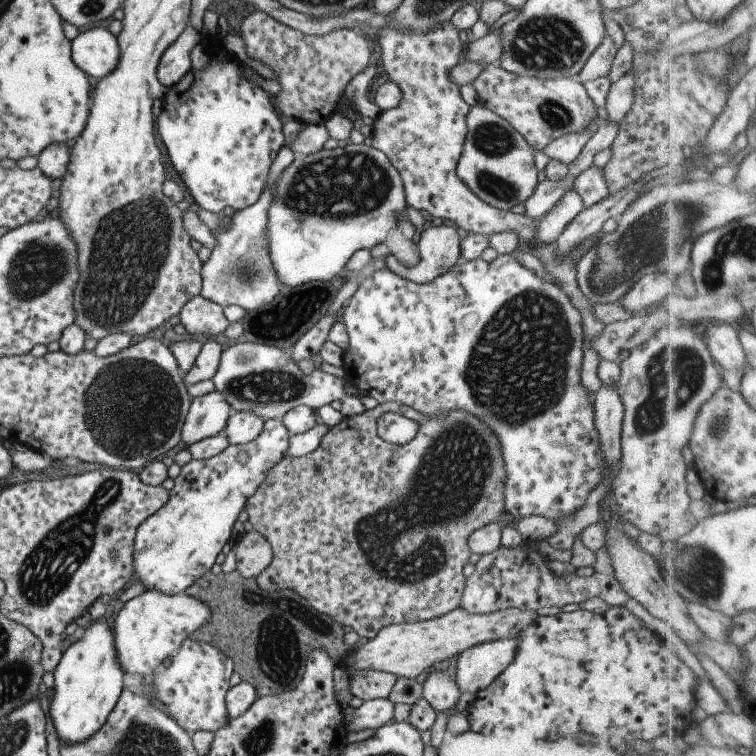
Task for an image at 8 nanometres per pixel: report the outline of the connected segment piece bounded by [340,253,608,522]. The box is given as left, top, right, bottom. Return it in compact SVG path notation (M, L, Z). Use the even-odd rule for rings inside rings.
M512 253L498 254L492 262L486 262L481 257L460 262L450 272L426 284L418 284L398 276L386 266L381 270L378 268L371 276L361 281L354 295L342 308L340 318L344 321L349 338L348 348L342 352L345 380L356 392L373 396L379 403L396 400L426 416L432 416L432 414L440 416L450 410L464 410L472 416L478 416L478 420L482 420L494 432L494 436L502 446L500 450L504 458L504 508L514 518L520 520L528 516L543 516L556 522L562 518L568 518L586 504L588 494L602 482L604 474L608 472L608 462L602 456L600 436L594 426L592 397L580 382L582 358L584 358L582 316L572 306L572 302L560 287L538 276L526 266L522 266Z

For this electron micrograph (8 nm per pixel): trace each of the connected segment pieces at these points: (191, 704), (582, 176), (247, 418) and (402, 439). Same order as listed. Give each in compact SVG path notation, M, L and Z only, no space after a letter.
M187 637L182 648L178 648L178 652L170 660L170 664L160 664L158 670L152 676L146 676L145 680L150 678L150 682L158 690L158 704L164 704L168 708L170 712L168 716L192 736L201 731L216 734L224 726L229 718L226 710L226 694L230 690L230 676L232 676L232 660L222 650Z
M594 164L580 173L571 187L576 190L584 202L584 209L594 206L610 194L606 178L604 178L604 167L598 168Z
M232 412L224 426L224 434L230 446L246 444L260 434L264 422L265 419L254 412Z
M396 413L382 414L376 422L378 436L390 444L408 444L418 432L418 423Z

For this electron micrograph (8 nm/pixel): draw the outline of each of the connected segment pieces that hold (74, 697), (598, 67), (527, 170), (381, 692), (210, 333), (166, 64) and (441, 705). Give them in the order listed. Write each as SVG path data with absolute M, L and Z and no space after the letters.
M91 620L75 638L67 641L53 674L54 700L50 702L48 714L59 742L84 744L104 726L122 694L124 670L120 668L114 646L114 628L106 620Z
M604 36L602 44L594 50L594 54L586 61L576 78L584 84L586 81L608 76L616 52L618 52L616 42L610 36Z
M480 103L470 108L466 124L468 134L456 164L458 178L474 192L474 196L497 209L509 210L516 204L526 202L538 184L535 152L528 142L506 120Z
M386 671L356 672L349 676L352 696L362 700L388 699L397 676Z
M201 294L194 296L184 304L180 314L181 323L190 336L215 338L224 334L228 328L228 319L224 316L223 307L212 300L206 300Z
M186 25L184 32L164 51L156 68L158 80L164 88L174 86L186 72L190 72L190 52L200 43L201 32Z
M446 667L430 670L430 674L422 684L423 697L436 712L448 712L450 716L456 712L460 700L460 688L452 673Z

